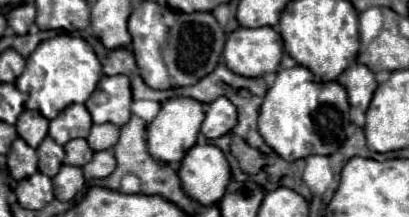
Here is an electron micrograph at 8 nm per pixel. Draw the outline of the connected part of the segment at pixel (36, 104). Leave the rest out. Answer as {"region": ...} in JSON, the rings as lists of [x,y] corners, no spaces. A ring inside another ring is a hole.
{"region":[[[59,34],[41,42],[26,59],[26,68],[16,81],[21,92],[29,94],[25,110],[39,110],[47,120],[53,120],[69,104],[85,102],[101,78],[101,64],[93,48],[83,38]]]}

